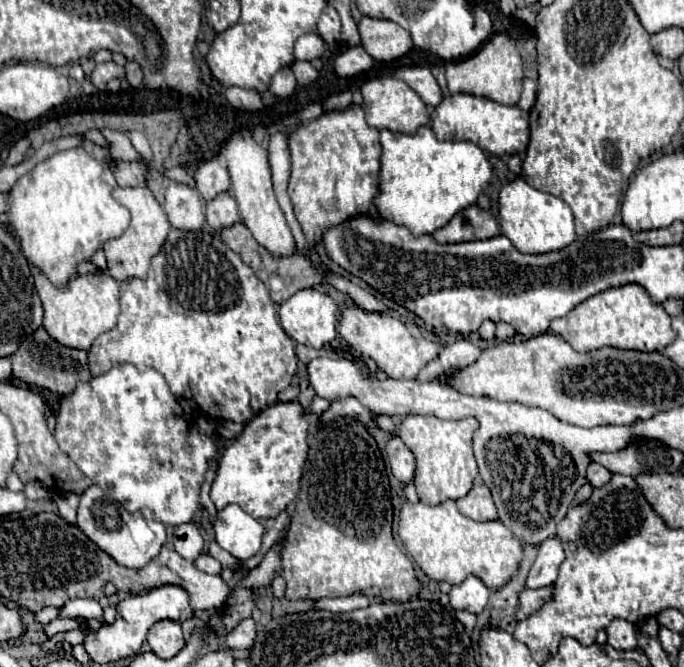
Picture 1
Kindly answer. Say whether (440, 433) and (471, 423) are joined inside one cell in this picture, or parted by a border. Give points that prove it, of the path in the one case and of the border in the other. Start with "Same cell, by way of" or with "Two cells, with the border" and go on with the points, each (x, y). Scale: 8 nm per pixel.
Same cell, by way of (446, 440)

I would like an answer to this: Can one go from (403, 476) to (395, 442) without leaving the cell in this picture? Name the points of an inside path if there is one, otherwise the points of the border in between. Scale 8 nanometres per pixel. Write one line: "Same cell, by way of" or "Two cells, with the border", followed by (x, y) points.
Same cell, by way of (393, 458)

